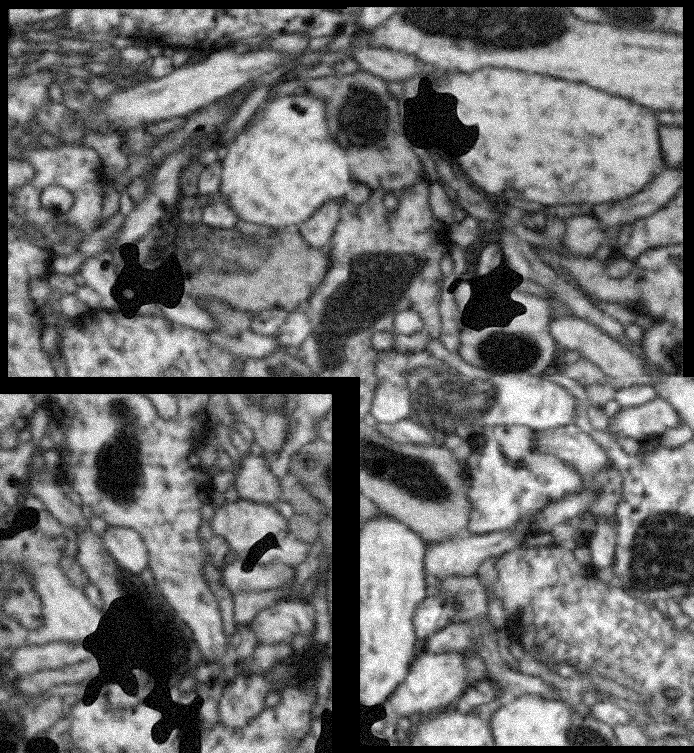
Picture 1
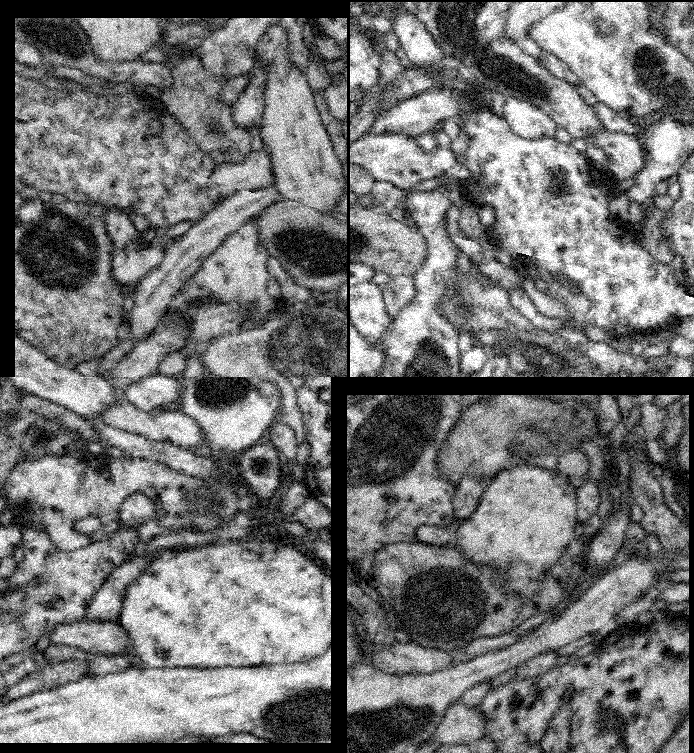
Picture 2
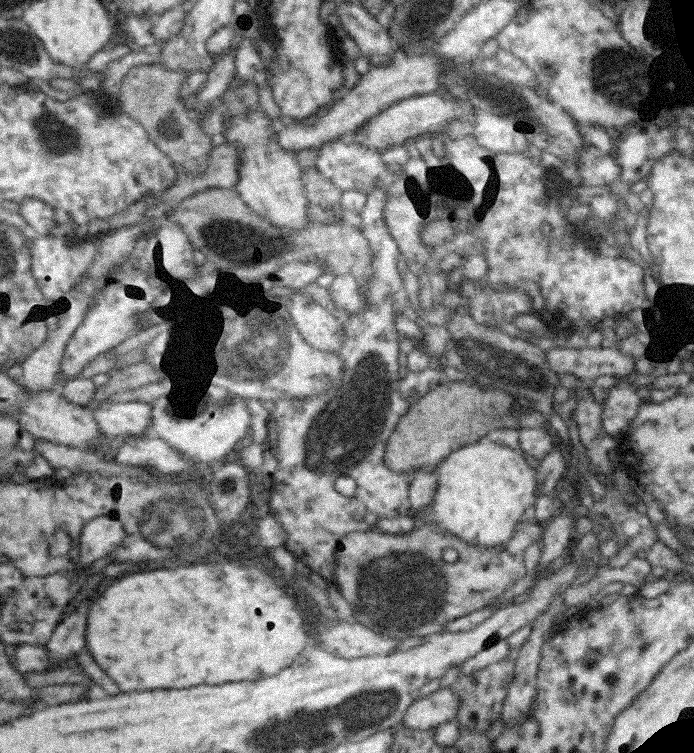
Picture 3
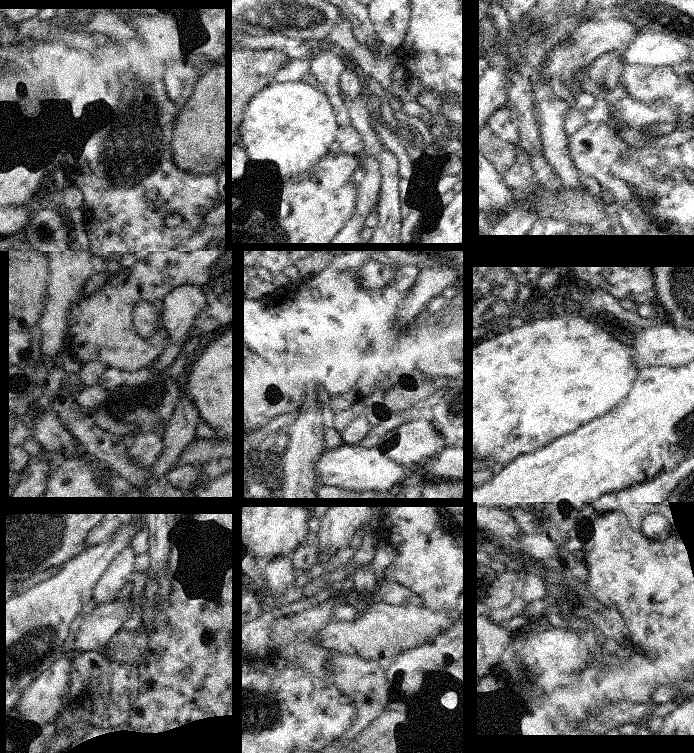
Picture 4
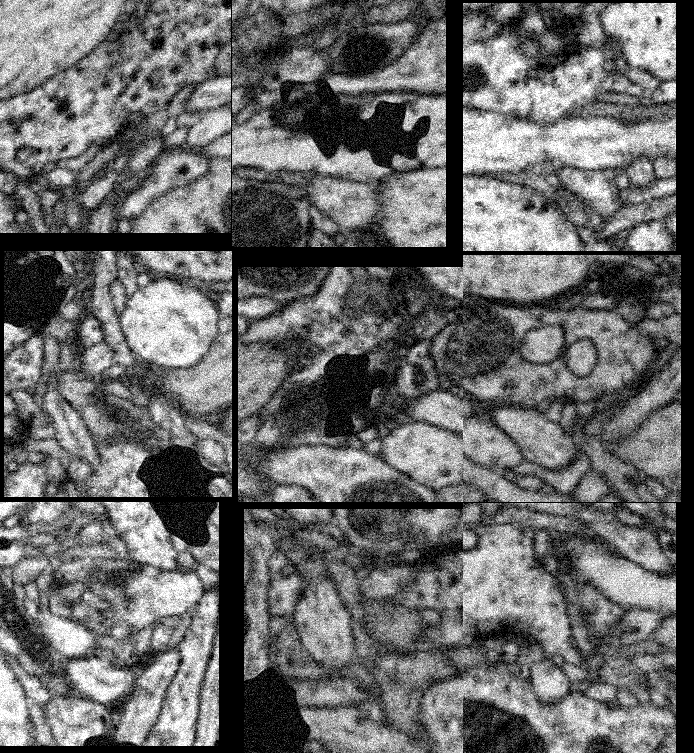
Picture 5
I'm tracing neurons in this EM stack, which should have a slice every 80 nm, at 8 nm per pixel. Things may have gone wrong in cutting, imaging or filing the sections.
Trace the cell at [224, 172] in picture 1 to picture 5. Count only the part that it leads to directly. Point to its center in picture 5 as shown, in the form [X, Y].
[169, 323]

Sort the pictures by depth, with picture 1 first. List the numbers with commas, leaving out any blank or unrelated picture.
1, 2, 3, 4, 5

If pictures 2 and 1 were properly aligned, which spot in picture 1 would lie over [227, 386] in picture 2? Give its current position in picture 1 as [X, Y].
[502, 356]

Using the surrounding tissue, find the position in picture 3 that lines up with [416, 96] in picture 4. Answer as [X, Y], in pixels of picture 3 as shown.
[616, 492]

